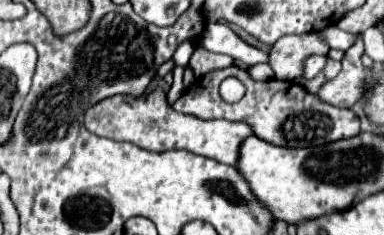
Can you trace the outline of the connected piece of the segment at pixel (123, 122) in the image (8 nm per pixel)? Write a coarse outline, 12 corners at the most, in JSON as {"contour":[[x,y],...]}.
{"contour":[[160,87],[90,105],[84,127],[154,153],[226,165],[248,125],[176,113]]}

